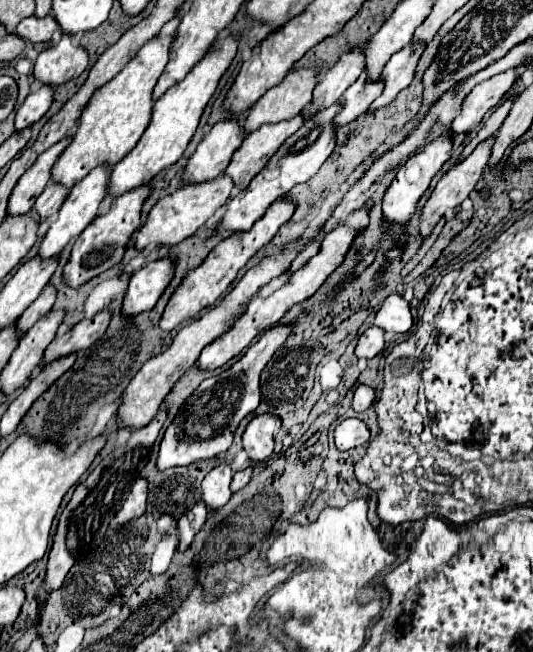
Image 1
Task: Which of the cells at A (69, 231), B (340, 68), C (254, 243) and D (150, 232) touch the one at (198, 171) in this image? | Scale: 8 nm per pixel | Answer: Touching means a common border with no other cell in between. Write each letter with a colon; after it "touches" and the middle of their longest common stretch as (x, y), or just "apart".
A: apart
B: apart
C: apart
D: touches (203, 182)

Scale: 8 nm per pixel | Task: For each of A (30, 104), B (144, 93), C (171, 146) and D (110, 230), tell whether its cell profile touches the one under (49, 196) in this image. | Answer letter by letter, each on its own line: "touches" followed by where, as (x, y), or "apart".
A: apart
B: touches (60, 184)
C: apart
D: apart

